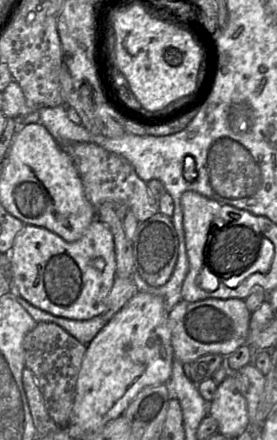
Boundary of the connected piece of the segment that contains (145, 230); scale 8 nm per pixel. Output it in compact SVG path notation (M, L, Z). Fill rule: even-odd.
M158 212L149 219L140 222L134 236L132 246L134 255L134 273L139 274L151 287L163 286L170 279L178 259L179 239L171 218L163 215L161 212Z

